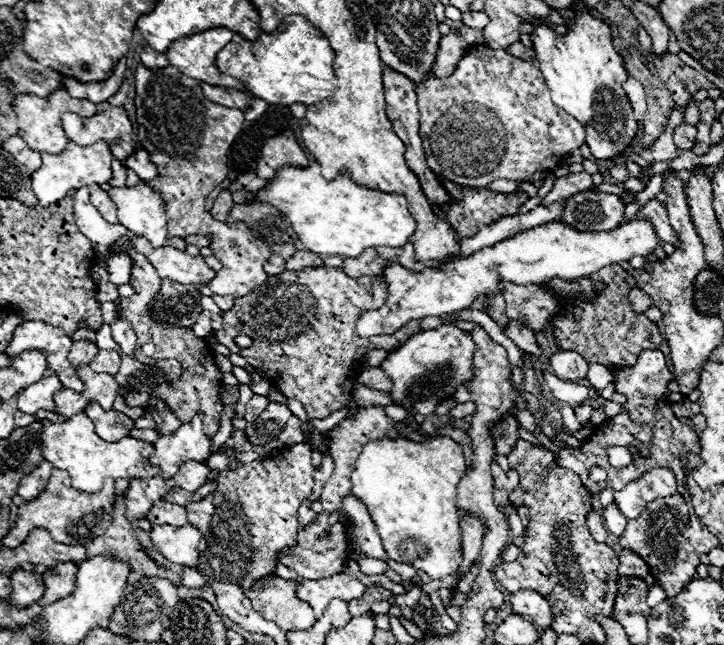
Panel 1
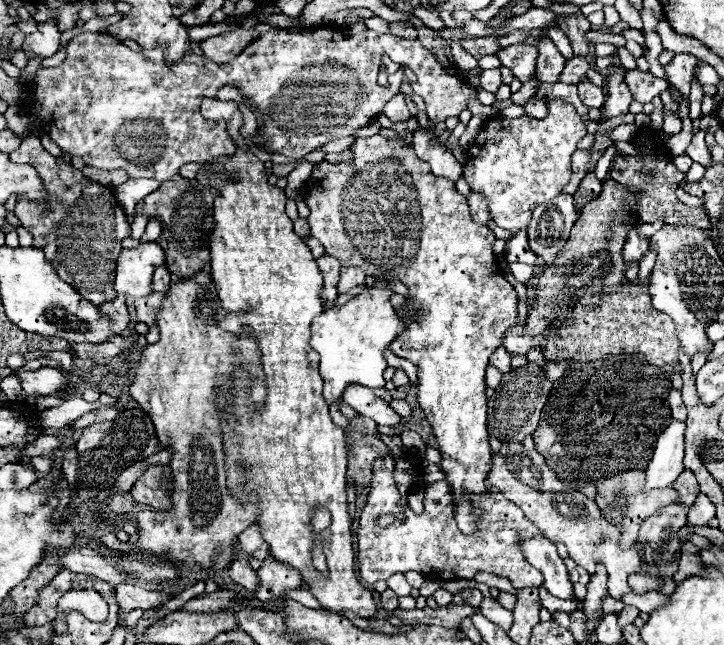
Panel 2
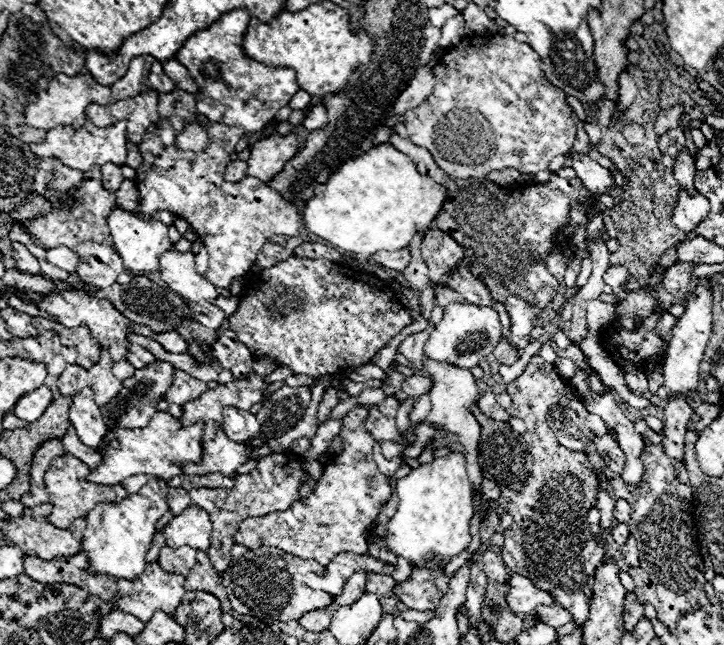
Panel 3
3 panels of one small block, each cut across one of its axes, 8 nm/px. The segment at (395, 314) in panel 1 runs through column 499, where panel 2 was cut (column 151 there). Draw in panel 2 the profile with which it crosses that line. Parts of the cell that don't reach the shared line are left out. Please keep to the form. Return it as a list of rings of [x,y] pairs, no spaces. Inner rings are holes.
[[[146,242],[132,250],[122,250],[116,266],[116,292],[128,294],[132,298],[152,294],[152,274],[162,262],[164,252],[156,242]]]

